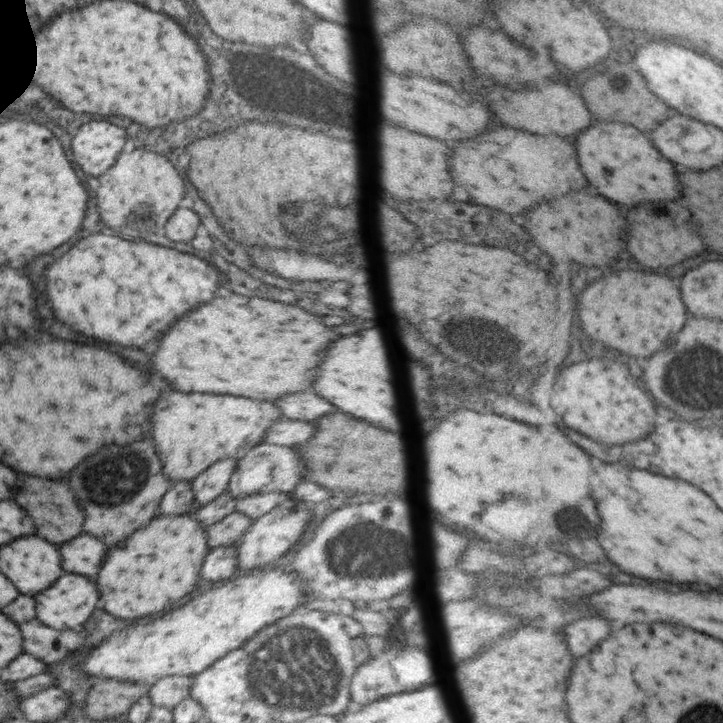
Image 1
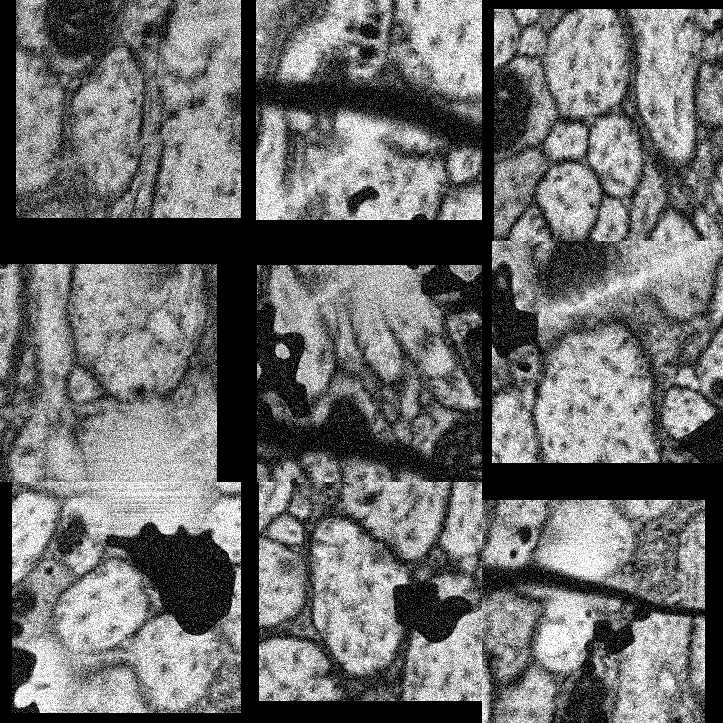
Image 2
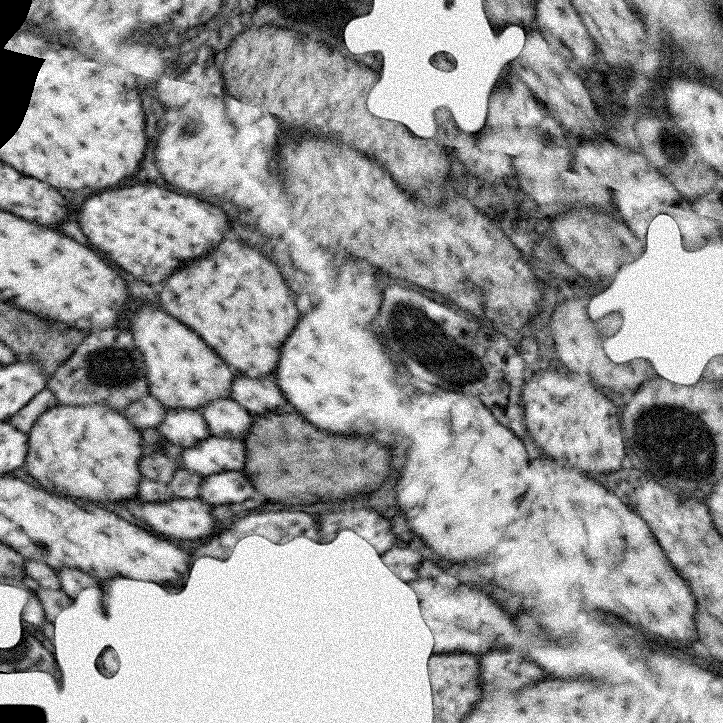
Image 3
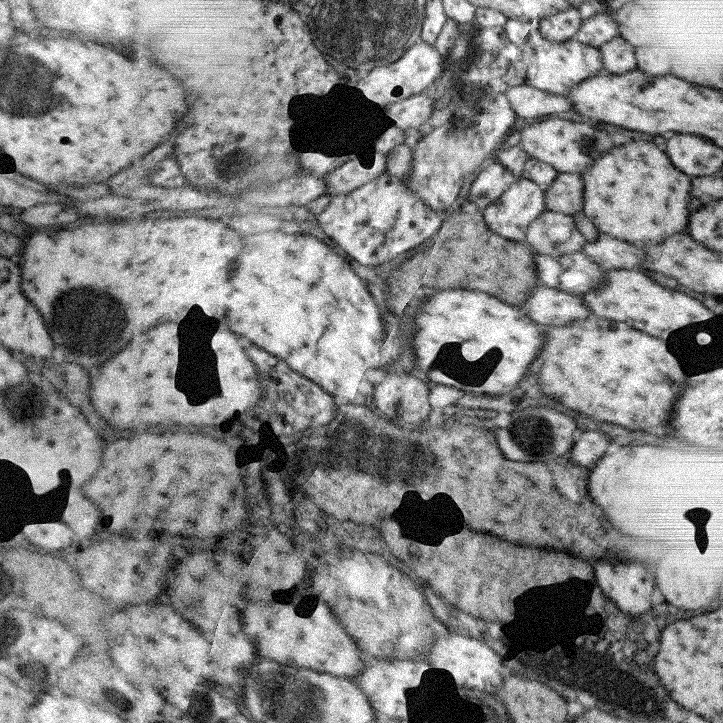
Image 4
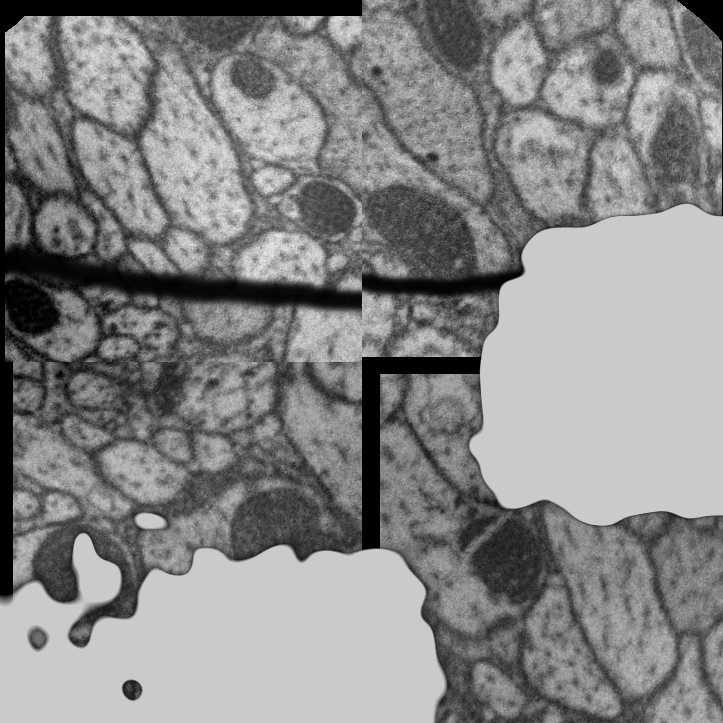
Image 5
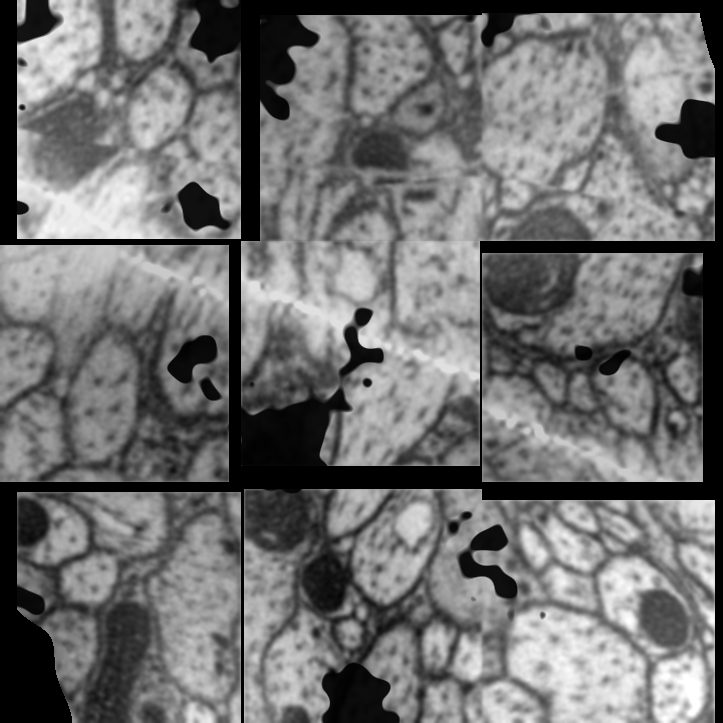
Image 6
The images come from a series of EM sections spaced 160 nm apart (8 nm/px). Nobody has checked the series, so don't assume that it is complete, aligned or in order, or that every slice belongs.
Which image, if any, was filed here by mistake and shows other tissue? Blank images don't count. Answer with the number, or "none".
none

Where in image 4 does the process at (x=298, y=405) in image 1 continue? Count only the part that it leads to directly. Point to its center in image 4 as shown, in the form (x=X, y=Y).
(x=549, y=306)

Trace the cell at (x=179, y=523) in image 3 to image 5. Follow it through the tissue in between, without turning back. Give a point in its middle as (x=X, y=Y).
(x=57, y=323)

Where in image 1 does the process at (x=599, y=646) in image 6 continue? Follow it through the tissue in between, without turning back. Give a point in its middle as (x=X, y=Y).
(x=156, y=566)

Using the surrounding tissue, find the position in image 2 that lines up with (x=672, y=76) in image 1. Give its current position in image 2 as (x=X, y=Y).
(x=20, y=541)

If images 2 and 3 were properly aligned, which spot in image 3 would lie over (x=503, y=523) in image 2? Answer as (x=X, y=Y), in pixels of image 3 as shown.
(x=584, y=107)

